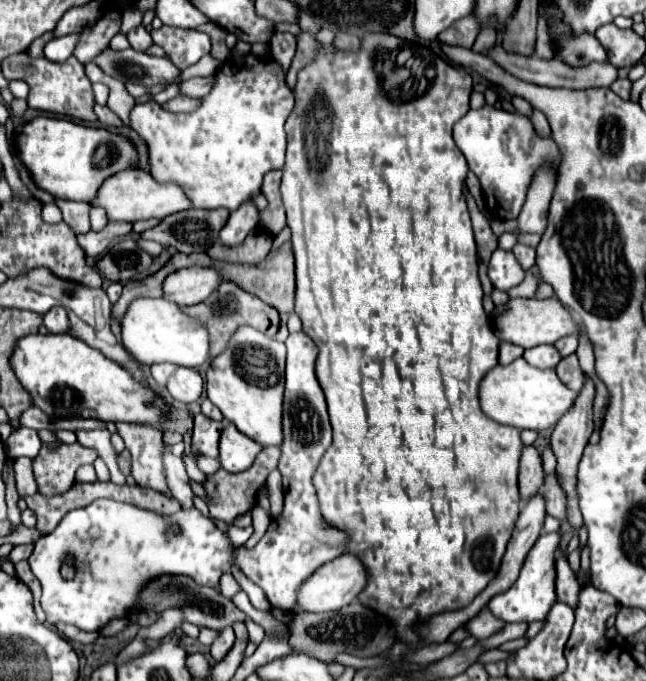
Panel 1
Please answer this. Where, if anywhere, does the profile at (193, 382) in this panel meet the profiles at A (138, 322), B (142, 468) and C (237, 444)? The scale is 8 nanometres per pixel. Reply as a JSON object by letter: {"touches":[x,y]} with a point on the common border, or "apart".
{"A":{"touches":[188,367]},"B":"apart","C":"apart"}

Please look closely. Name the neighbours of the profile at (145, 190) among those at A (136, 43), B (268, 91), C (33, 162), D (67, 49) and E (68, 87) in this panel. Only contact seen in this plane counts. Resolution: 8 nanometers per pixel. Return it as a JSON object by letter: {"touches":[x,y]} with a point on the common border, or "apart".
{"A":"apart","B":{"touches":[174,183]},"C":{"touches":[105,179]},"D":"apart","E":"apart"}

